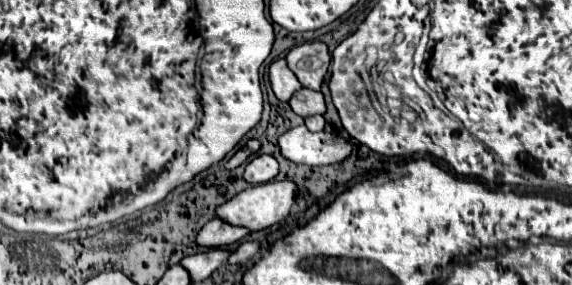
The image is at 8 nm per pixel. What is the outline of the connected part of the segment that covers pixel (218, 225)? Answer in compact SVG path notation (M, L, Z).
M213 218L211 222L207 222L195 242L199 246L207 246L207 248L225 248L225 246L233 246L237 244L241 238L245 238L249 234L247 228L239 228L239 226L229 226L227 222Z

